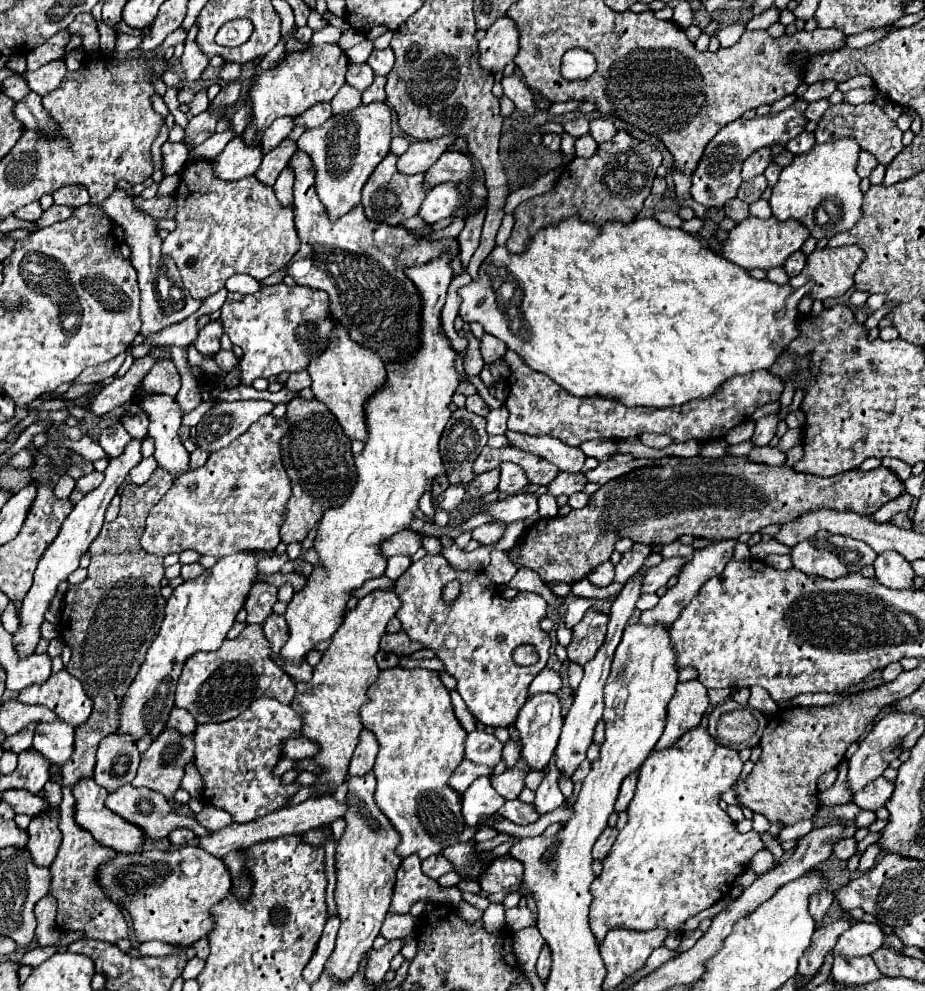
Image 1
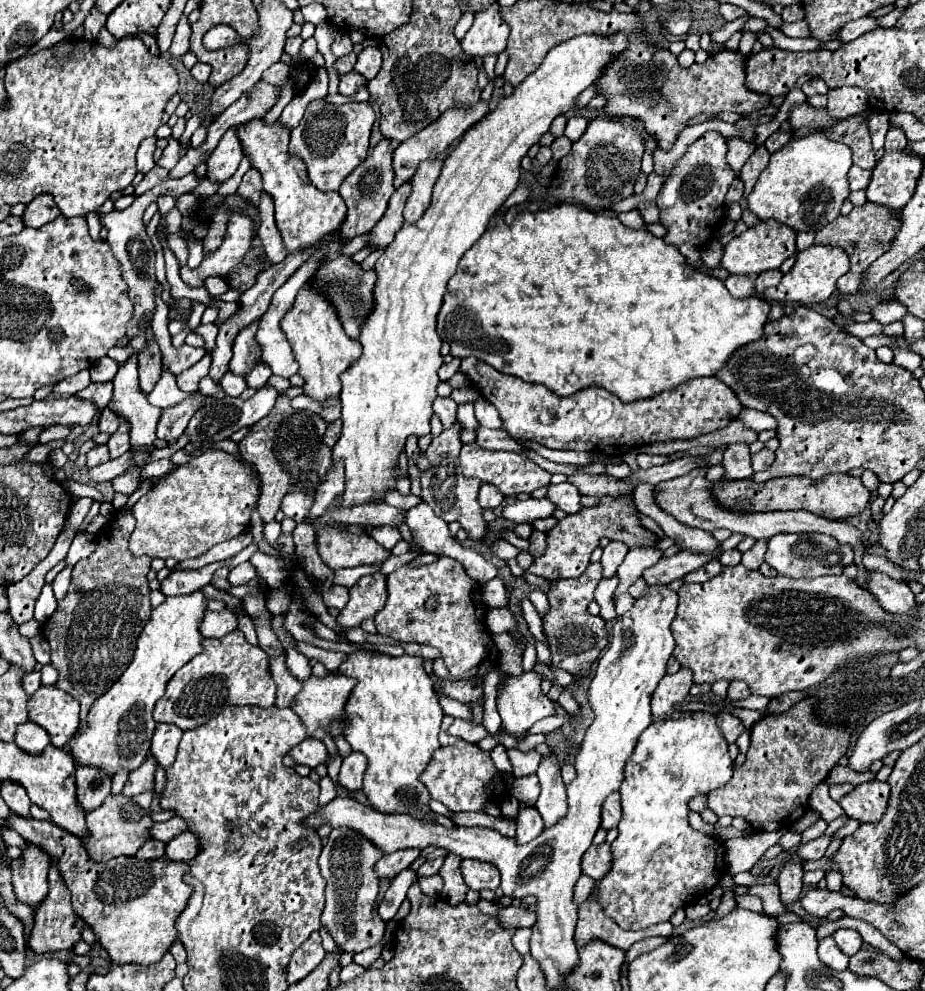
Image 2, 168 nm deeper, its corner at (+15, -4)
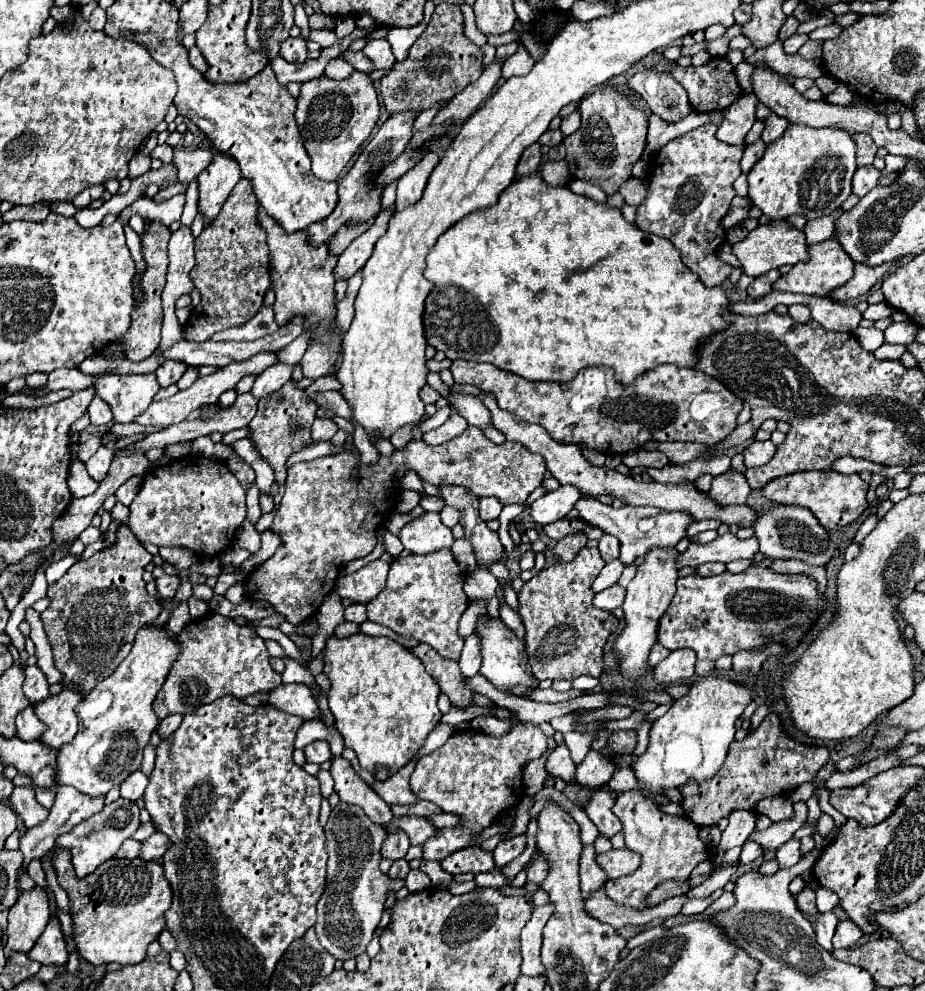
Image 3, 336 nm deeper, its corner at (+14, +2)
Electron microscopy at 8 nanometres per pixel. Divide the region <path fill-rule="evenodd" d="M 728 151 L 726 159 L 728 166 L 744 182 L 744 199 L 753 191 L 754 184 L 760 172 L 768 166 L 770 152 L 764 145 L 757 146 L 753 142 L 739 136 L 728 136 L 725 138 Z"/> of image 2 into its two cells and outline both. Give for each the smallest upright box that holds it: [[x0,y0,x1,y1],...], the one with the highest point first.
[[725,136,757,175],[738,145,770,199]]

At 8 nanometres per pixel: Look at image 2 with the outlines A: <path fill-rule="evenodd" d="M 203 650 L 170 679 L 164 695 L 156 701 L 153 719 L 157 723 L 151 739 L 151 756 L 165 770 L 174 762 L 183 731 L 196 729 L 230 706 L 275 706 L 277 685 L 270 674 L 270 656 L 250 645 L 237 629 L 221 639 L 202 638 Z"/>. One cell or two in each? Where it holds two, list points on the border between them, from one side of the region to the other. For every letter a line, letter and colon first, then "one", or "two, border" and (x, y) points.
A: two, border (157, 724), (159, 722), (170, 722), (183, 730)

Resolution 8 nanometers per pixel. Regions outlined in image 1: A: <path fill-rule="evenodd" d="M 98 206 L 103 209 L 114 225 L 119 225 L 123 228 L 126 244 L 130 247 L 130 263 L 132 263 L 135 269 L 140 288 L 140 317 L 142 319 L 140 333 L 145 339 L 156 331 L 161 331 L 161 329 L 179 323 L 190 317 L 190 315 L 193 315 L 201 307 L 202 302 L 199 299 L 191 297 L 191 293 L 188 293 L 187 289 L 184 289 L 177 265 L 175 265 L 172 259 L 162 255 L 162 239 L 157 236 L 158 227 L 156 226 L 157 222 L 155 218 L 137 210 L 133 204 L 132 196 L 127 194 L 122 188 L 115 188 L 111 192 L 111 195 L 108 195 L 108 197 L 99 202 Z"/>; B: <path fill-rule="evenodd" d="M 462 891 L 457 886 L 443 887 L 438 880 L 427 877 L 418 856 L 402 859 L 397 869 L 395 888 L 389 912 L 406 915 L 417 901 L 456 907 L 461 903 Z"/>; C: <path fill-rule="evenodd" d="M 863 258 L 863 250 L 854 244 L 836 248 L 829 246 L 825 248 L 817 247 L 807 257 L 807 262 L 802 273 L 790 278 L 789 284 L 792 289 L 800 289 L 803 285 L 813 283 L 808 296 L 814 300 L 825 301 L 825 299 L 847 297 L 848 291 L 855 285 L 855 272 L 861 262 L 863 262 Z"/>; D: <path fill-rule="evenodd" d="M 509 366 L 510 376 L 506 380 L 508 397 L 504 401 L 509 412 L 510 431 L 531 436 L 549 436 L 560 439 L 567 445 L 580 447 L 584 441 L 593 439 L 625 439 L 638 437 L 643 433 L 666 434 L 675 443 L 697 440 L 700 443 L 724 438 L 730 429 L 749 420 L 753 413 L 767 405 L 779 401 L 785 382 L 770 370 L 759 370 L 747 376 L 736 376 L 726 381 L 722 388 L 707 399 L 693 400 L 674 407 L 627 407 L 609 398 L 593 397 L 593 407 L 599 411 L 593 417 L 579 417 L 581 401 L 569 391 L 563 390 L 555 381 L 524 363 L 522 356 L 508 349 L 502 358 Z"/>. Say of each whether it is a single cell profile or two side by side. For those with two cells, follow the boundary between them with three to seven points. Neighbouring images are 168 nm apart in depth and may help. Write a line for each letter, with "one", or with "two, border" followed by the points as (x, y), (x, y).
A: one
B: one
C: one
D: one

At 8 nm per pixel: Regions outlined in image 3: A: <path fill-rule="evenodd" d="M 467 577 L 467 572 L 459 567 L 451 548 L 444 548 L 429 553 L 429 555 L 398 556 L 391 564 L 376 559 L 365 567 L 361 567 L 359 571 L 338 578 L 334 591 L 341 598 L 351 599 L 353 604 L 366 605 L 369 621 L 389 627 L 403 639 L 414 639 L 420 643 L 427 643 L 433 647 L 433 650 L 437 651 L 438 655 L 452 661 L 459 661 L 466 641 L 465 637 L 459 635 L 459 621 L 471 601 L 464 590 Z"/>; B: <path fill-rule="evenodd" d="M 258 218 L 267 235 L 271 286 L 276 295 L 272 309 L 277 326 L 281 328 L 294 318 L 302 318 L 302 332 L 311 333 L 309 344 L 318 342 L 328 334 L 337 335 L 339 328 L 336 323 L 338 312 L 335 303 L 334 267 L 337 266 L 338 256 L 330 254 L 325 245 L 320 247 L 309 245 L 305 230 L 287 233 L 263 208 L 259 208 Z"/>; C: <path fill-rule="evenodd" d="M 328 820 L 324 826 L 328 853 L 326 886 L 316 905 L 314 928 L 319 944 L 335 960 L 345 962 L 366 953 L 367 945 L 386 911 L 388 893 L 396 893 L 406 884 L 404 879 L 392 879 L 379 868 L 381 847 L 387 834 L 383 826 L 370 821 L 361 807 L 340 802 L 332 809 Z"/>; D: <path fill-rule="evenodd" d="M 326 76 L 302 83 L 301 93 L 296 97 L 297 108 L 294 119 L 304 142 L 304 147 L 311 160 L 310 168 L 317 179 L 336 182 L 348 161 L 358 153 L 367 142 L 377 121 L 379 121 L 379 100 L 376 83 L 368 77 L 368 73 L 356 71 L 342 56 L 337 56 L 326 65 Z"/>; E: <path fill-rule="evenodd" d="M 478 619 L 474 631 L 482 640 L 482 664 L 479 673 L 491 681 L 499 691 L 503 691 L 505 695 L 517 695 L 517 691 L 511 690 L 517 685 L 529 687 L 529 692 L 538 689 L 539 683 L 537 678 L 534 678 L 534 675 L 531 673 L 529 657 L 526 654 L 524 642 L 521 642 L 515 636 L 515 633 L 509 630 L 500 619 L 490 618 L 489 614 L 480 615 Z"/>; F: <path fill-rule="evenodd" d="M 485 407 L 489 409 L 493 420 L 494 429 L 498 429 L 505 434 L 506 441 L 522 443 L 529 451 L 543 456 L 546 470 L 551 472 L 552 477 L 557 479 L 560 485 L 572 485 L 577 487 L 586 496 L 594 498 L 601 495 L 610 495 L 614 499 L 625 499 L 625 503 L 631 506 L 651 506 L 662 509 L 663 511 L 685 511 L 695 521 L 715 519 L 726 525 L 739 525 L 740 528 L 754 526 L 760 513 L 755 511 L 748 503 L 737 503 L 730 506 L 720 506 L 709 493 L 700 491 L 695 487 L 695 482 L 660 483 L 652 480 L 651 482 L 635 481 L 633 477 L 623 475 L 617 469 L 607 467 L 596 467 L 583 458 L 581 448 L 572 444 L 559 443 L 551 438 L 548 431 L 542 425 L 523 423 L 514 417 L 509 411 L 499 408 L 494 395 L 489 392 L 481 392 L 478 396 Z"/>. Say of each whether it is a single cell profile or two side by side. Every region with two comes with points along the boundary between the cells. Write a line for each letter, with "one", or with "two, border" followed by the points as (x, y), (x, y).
A: two, border (390, 564), (384, 586), (366, 605)
B: one
C: one
D: two, border (355, 71), (340, 80), (325, 76)
E: one
F: one

